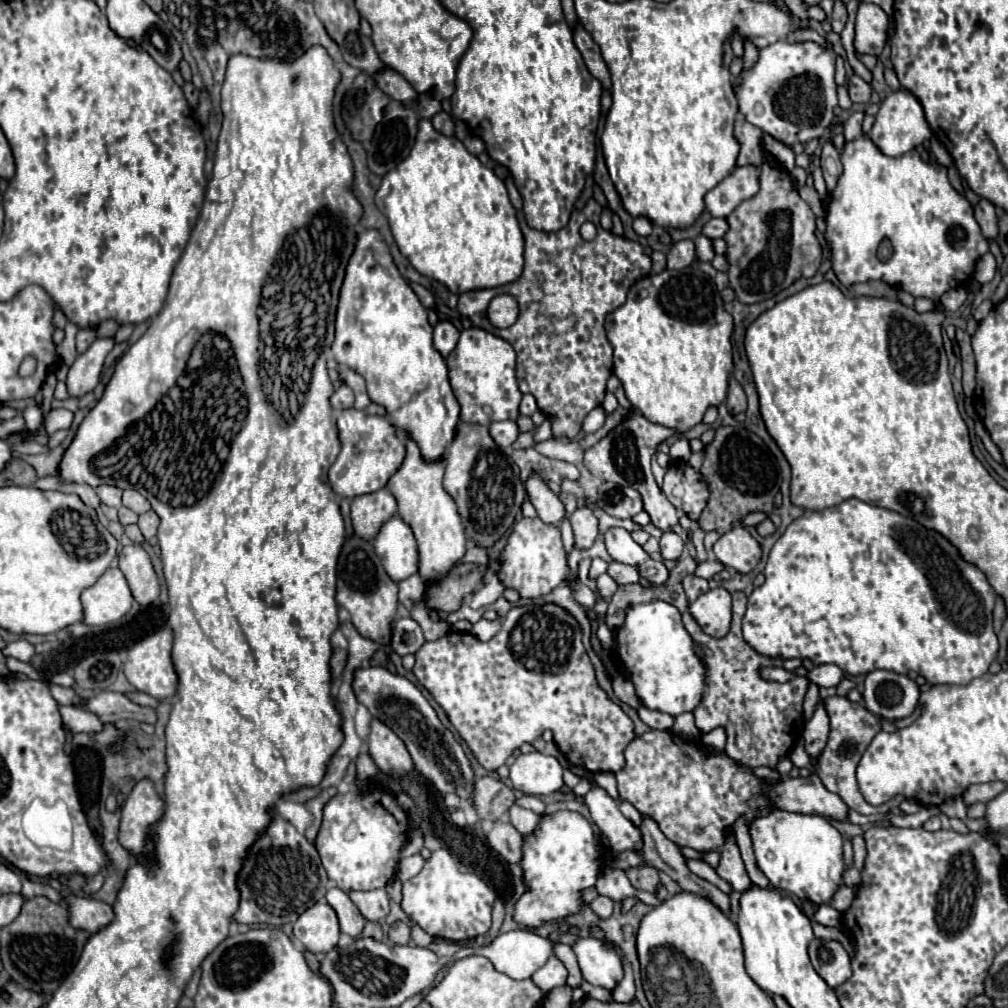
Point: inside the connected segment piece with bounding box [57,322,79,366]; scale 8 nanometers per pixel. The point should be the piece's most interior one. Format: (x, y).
(67, 353)

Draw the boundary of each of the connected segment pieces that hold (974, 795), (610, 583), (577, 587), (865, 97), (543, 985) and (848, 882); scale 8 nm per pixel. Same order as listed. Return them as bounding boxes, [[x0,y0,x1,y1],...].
[[963,782,1007,804],[597,574,617,600],[573,584,597,608],[847,74,871,104],[531,956,567,994],[843,867,861,887]]

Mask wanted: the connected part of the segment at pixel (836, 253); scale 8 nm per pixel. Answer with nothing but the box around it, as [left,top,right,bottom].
[825,134,989,300]

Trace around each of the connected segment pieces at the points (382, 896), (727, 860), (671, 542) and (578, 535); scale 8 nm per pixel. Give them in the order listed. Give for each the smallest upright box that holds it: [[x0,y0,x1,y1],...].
[[347,888,389,920],[717,832,753,892],[659,532,685,560],[569,506,599,550]]

